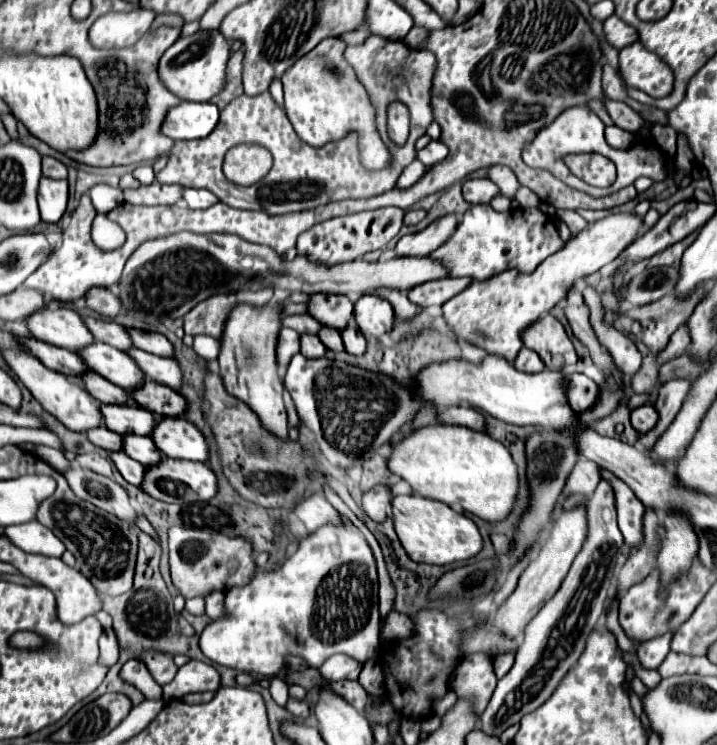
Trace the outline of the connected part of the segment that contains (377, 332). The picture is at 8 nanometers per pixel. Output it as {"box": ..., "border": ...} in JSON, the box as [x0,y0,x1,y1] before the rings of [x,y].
{"box":[353,294,393,336],"border":[[[363,294],[355,302],[353,318],[365,336],[383,336],[393,326],[393,306],[375,294]]]}

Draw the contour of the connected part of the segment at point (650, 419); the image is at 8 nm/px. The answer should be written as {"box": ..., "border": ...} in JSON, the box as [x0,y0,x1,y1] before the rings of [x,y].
{"box":[631,404,657,434],"border":[[[645,404],[645,406],[631,410],[631,426],[641,434],[651,430],[651,426],[655,426],[655,422],[657,422],[657,414],[651,404]]]}

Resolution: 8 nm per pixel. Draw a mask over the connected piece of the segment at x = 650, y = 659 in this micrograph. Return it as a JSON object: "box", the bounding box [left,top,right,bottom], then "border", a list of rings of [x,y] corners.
{"box":[637,632,673,668],"border":[[[665,632],[657,638],[651,638],[649,642],[645,642],[639,650],[637,656],[641,660],[641,664],[645,668],[659,668],[659,664],[665,660],[665,656],[669,654],[669,644],[671,644],[671,636],[673,632]]]}

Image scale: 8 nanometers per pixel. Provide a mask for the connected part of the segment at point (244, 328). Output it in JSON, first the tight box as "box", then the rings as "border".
{"box":[219,304,287,440],"border":[[[239,304],[229,314],[221,340],[219,368],[225,390],[245,402],[257,414],[261,426],[281,440],[287,440],[287,412],[283,406],[283,382],[277,374],[277,334],[281,330],[281,312],[277,306],[255,308]]]}

